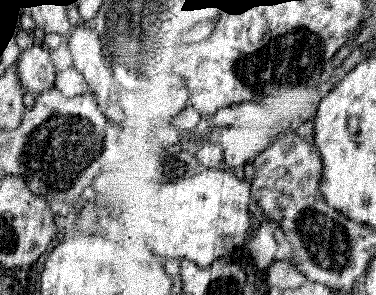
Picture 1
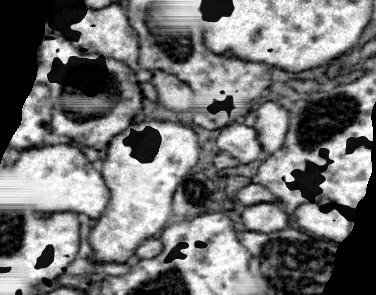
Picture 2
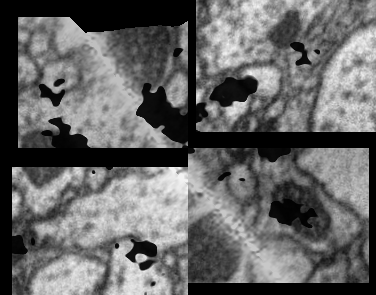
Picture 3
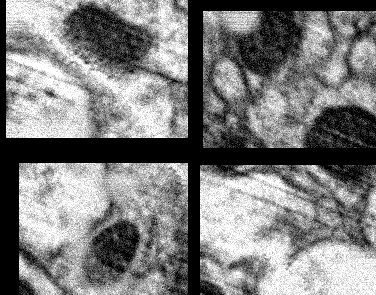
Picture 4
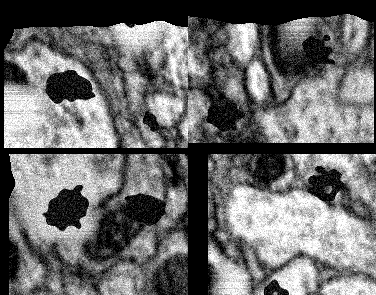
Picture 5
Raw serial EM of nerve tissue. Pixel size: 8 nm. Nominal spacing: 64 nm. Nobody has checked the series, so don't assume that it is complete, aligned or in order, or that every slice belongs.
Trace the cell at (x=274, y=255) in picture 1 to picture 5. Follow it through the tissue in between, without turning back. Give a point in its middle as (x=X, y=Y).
(x=178, y=197)

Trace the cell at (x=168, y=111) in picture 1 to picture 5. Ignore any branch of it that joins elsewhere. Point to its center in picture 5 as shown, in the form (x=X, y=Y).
(x=257, y=81)

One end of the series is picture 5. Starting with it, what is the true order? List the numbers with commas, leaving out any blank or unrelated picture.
5, 3, 2, 4, 1

